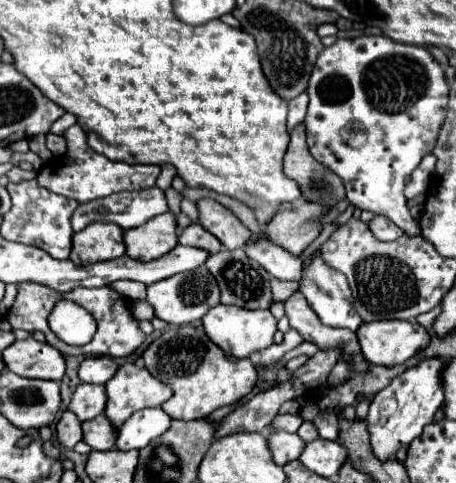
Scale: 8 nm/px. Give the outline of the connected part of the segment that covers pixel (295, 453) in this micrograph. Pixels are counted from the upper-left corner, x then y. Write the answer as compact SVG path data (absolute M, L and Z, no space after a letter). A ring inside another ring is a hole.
M273 429L267 441L269 441L269 451L273 455L273 461L279 467L283 467L289 461L295 461L301 455L301 447L305 447L305 443L297 433L289 433L283 429Z

